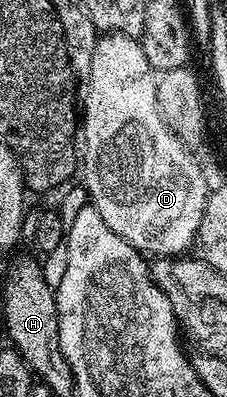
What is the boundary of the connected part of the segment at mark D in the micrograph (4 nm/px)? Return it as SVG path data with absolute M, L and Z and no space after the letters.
M109 32L100 35L94 41L91 49L93 50L91 52L91 69L87 72L87 93L84 96L82 93L81 96L81 176L83 172L83 184L87 187L88 194L91 195L90 207L95 208L97 214L101 214L101 218L105 218L105 226L109 226L109 230L113 230L113 234L121 234L121 238L125 238L125 242L129 242L129 246L133 246L138 252L144 254L152 252L150 255L155 258L178 257L180 254L186 253L183 251L190 244L192 247L196 243L209 195L207 180L203 177L198 162L191 157L190 150L182 144L184 141L179 133L172 131L166 118L163 117L157 98L157 72L151 67L149 58L145 58L142 43L136 37L126 36L124 32Z

